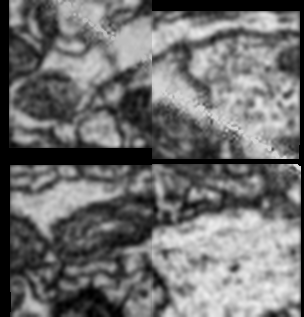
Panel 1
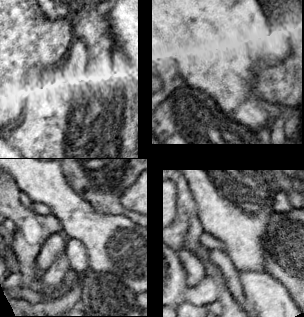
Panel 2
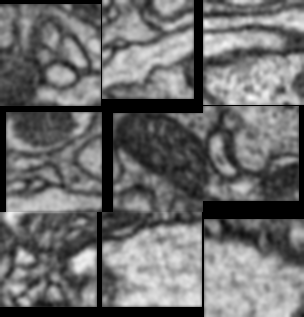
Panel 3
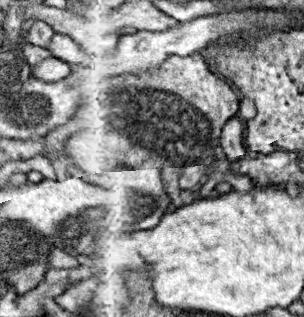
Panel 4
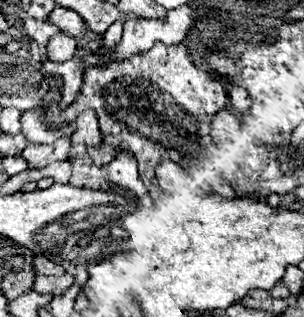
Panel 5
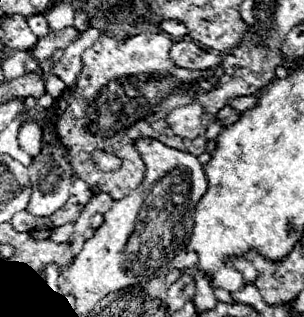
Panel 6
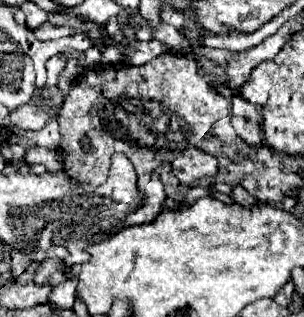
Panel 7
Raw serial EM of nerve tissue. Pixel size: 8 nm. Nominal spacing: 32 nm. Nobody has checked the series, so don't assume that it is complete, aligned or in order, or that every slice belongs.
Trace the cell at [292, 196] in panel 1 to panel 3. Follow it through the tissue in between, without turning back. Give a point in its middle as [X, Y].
[298, 235]

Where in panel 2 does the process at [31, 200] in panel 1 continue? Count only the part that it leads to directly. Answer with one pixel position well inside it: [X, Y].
[233, 189]

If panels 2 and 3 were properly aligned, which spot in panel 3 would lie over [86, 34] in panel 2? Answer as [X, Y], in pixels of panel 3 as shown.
[240, 184]

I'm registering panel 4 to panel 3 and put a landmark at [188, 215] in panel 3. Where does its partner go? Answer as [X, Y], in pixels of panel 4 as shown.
[213, 192]

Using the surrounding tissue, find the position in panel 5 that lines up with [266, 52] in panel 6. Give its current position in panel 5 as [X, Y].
[281, 178]

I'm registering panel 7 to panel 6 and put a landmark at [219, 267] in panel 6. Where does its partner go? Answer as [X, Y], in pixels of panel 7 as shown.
[98, 283]

